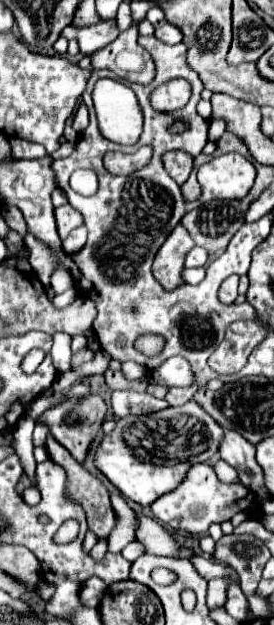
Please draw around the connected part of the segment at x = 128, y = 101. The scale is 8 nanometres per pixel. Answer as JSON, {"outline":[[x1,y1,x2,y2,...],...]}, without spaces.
{"outline":[[102,78,93,89,93,103,103,137,133,145,141,135,143,115,135,93,123,82]]}

